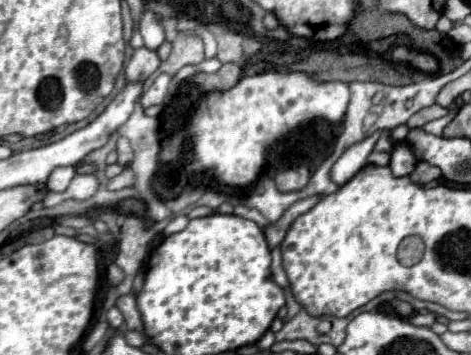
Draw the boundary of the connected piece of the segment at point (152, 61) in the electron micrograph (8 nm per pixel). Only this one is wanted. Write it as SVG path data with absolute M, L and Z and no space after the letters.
M139 47L139 49L135 49L131 61L125 67L127 81L147 79L159 65L161 65L161 59L159 59L157 51L151 51L147 47Z

